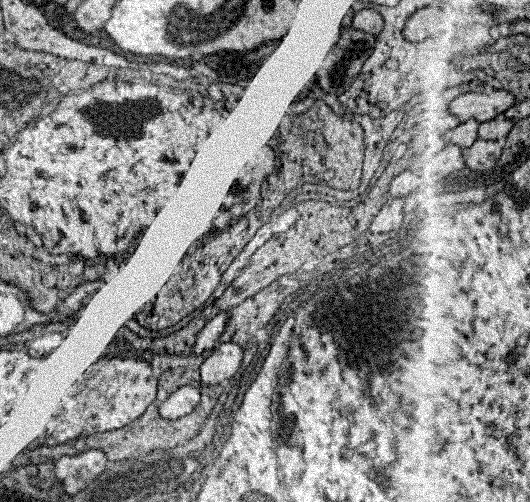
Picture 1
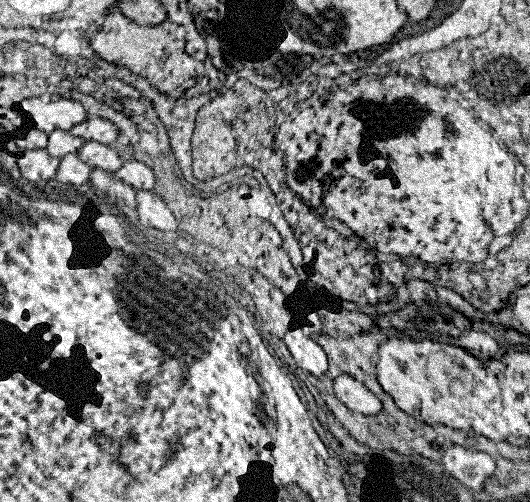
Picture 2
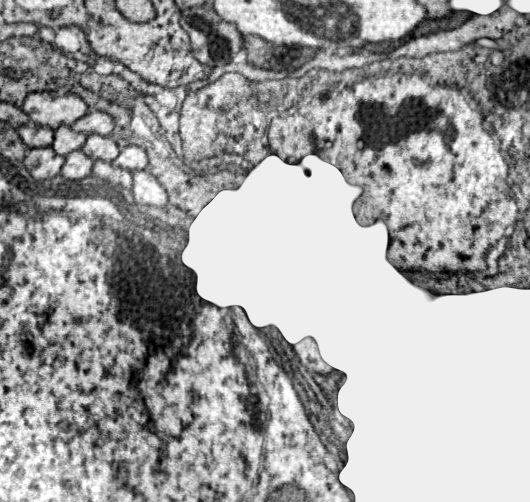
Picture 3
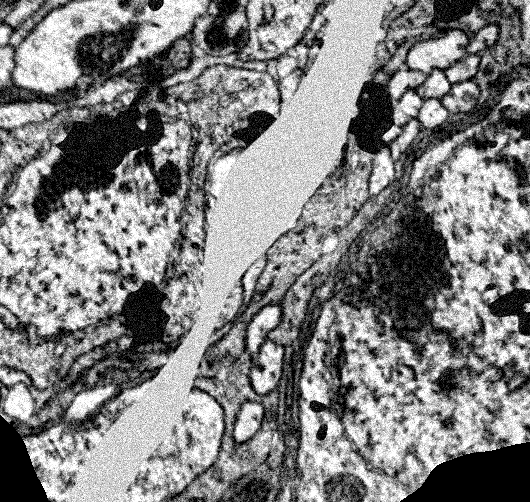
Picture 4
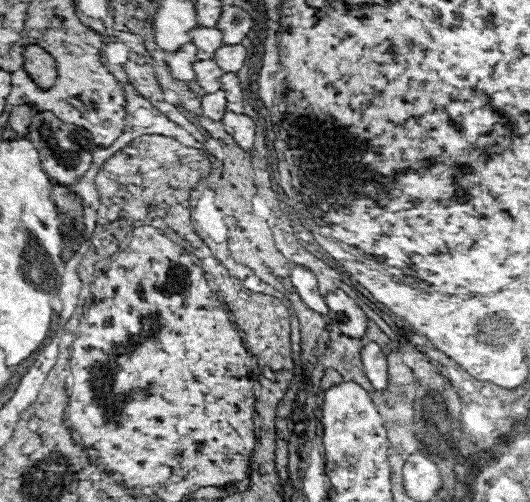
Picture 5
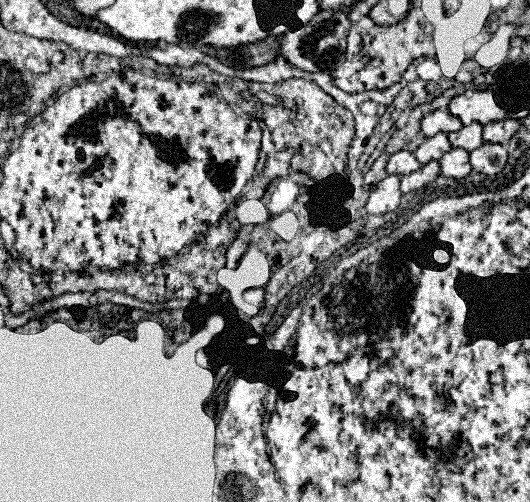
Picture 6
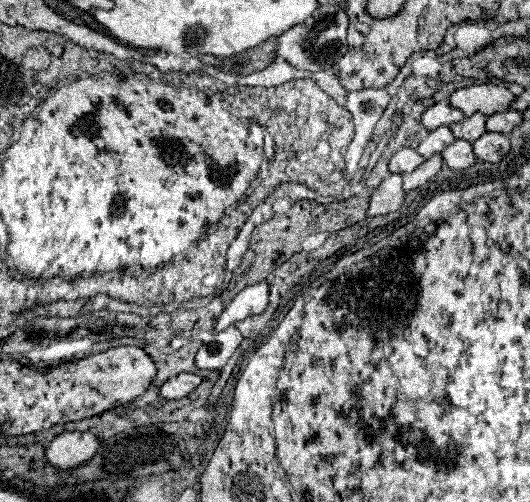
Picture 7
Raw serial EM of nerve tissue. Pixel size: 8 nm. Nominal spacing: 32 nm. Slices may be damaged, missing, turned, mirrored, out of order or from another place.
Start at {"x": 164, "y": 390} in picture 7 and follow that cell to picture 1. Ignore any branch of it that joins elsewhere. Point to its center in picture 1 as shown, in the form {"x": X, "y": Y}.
{"x": 187, "y": 397}

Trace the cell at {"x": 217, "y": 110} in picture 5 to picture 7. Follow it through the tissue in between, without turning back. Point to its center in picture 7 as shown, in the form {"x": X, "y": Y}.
{"x": 405, "y": 161}

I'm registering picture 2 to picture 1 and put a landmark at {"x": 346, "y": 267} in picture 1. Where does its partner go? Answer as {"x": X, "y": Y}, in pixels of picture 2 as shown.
{"x": 201, "y": 267}

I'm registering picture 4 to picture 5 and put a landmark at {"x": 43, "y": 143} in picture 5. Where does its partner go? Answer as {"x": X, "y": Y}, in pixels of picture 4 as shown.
{"x": 215, "y": 11}

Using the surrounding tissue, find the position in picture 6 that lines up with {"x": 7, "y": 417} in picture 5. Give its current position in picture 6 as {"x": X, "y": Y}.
{"x": 56, "y": 30}

